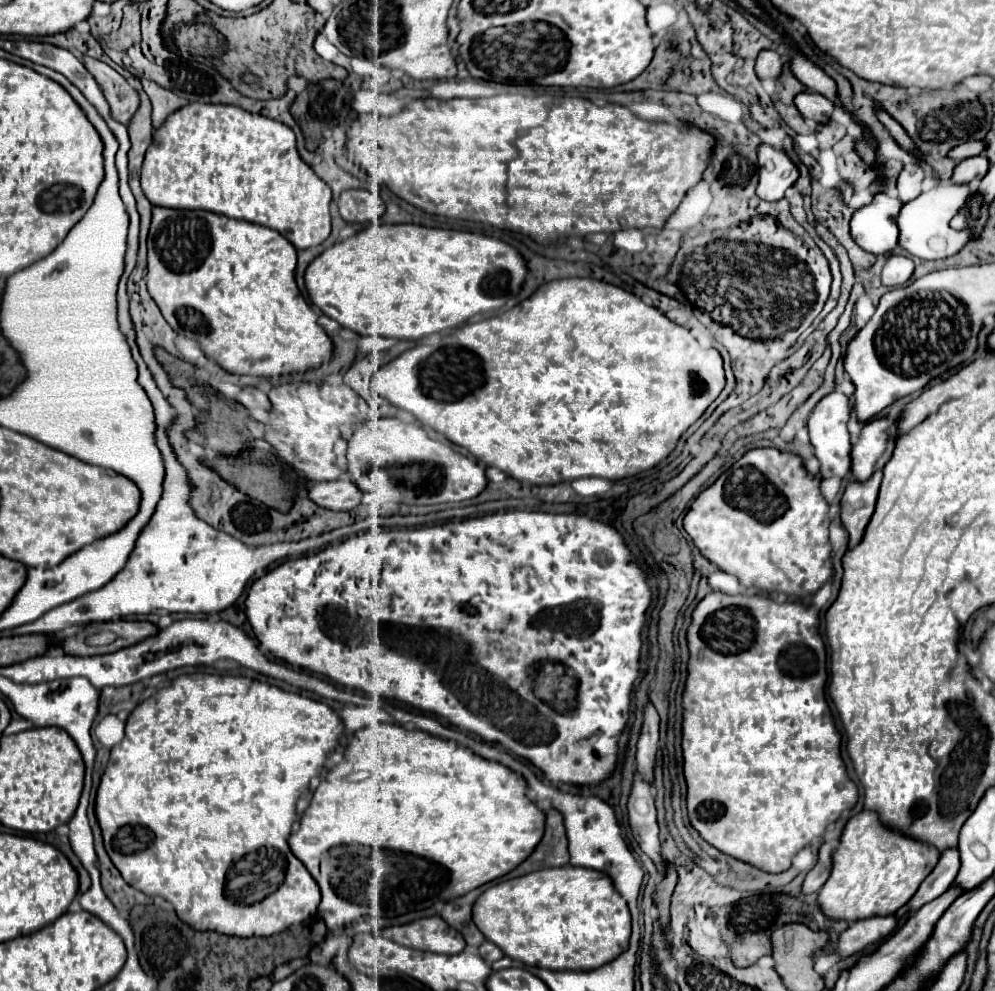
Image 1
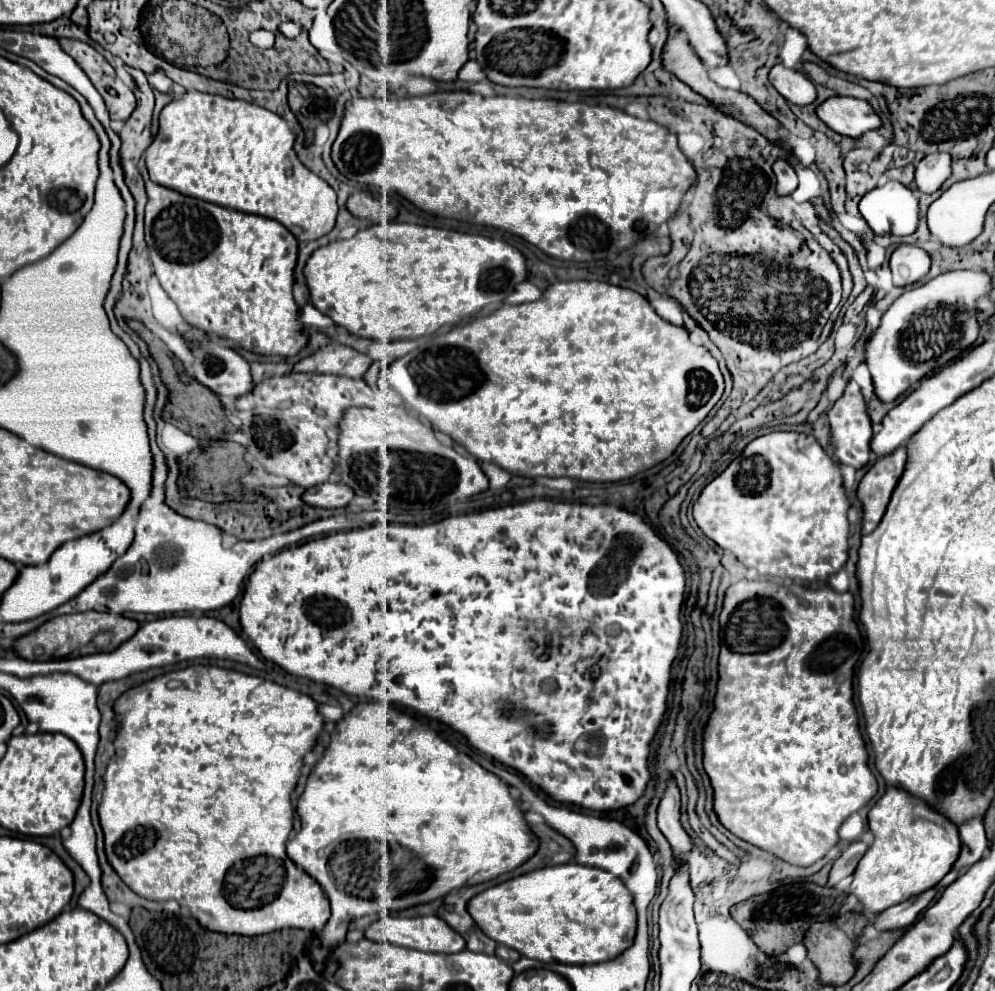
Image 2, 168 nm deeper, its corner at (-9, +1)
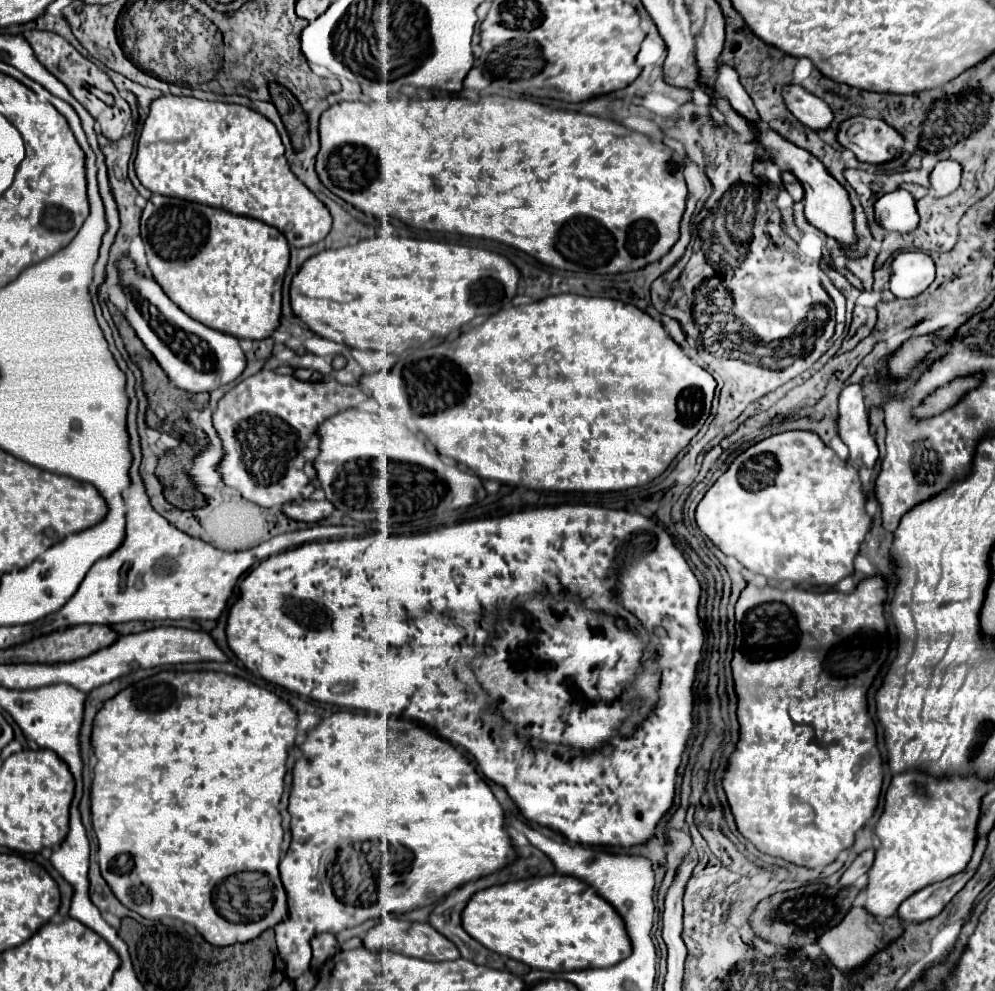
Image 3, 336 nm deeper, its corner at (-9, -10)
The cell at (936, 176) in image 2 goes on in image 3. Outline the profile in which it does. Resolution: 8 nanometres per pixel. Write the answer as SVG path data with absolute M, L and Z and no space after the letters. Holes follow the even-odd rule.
M942 160L934 166L934 170L930 172L930 190L932 196L940 198L940 196L948 196L950 192L954 192L960 184L960 164L954 160Z

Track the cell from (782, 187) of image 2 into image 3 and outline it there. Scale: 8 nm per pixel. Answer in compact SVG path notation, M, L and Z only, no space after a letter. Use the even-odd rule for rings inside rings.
M784 172L784 174L782 174L782 186L784 186L784 190L794 198L794 202L800 202L800 200L802 200L802 196L804 196L802 184L800 184L790 172Z

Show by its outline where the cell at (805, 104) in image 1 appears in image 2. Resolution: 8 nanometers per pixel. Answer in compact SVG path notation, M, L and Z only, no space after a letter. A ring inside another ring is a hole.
M830 97L816 113L832 131L852 139L860 139L864 133L882 127L882 119L870 103L854 97Z

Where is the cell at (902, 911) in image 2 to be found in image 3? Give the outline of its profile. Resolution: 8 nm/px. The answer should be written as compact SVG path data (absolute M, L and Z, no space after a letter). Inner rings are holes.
M964 870L944 882L926 886L922 892L916 892L914 896L906 898L898 908L900 920L902 922L924 922L924 920L934 918L964 888L964 884L972 878L972 874L974 872Z

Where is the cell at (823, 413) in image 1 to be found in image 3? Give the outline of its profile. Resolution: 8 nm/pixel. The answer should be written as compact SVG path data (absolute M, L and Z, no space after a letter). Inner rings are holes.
M848 384L840 394L838 434L850 448L848 464L854 468L874 468L878 446L868 430L868 412L858 384Z

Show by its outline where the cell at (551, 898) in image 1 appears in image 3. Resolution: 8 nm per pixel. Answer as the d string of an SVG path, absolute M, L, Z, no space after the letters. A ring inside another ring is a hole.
M562 874L480 890L466 904L462 924L474 940L492 952L548 972L608 968L632 952L626 924L614 906L586 882Z

